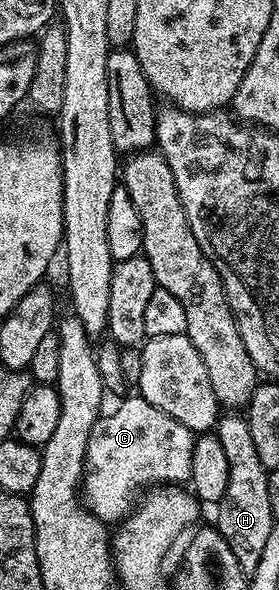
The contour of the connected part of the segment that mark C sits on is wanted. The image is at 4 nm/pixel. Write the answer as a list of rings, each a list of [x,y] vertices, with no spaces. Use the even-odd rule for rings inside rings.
[[[141,395],[131,396],[122,399],[110,416],[102,415],[95,422],[87,442],[83,477],[85,507],[109,526],[133,511],[142,490],[163,484],[181,486],[191,474],[195,433],[183,426],[183,422],[171,418],[171,414],[163,414],[163,410],[151,406]]]

